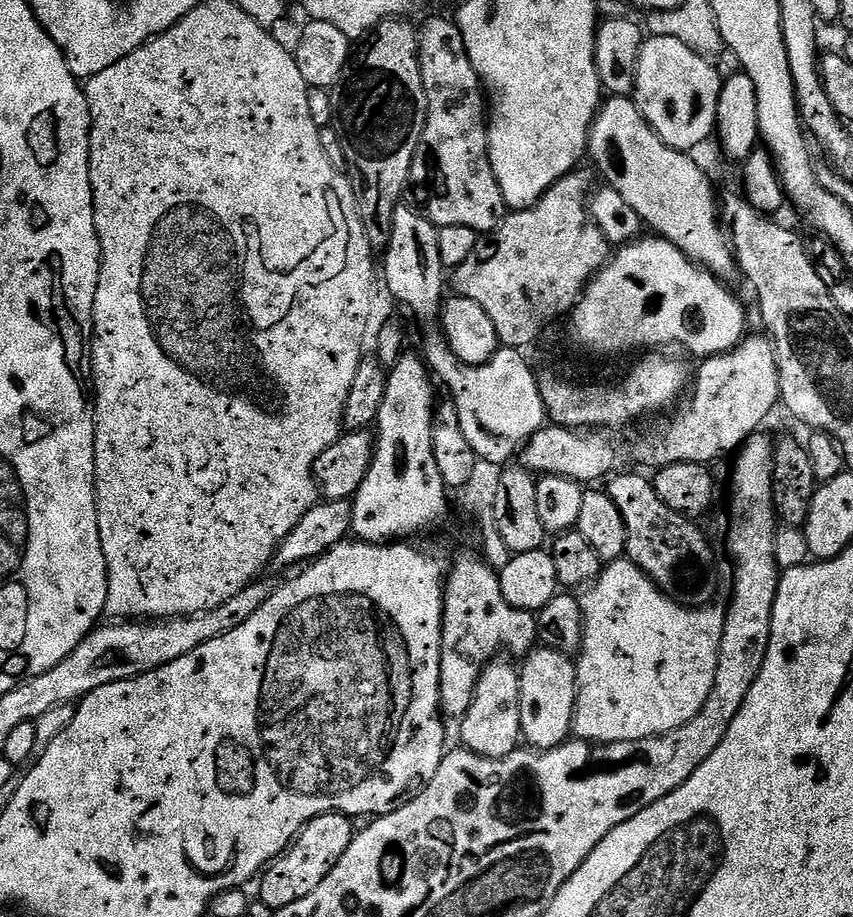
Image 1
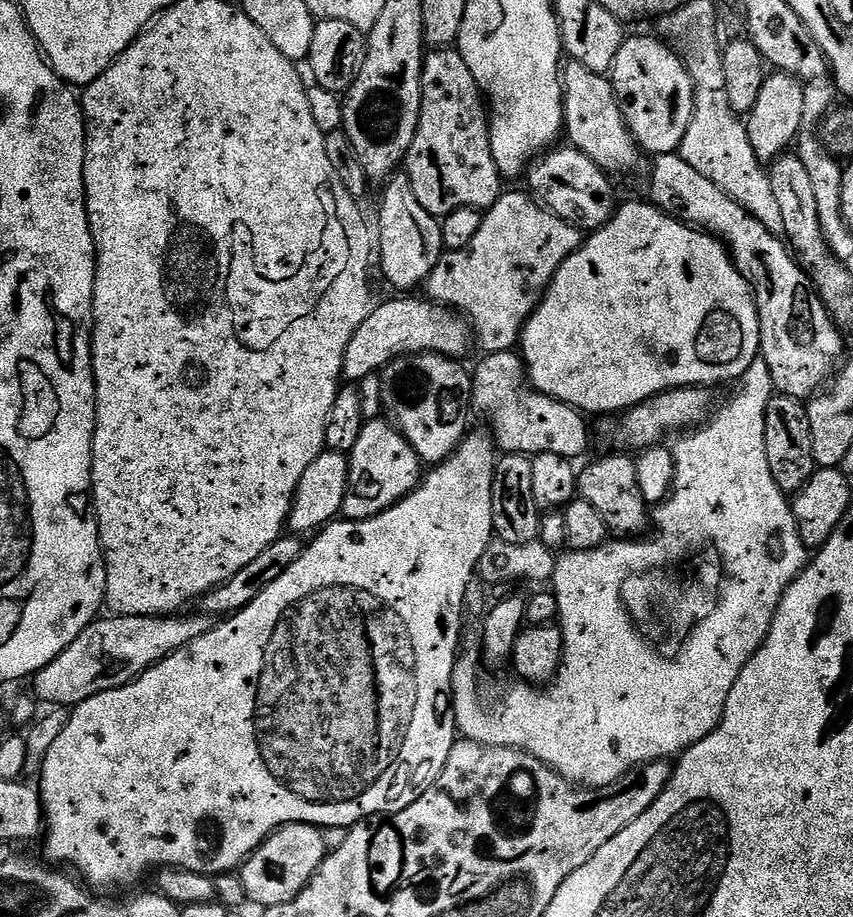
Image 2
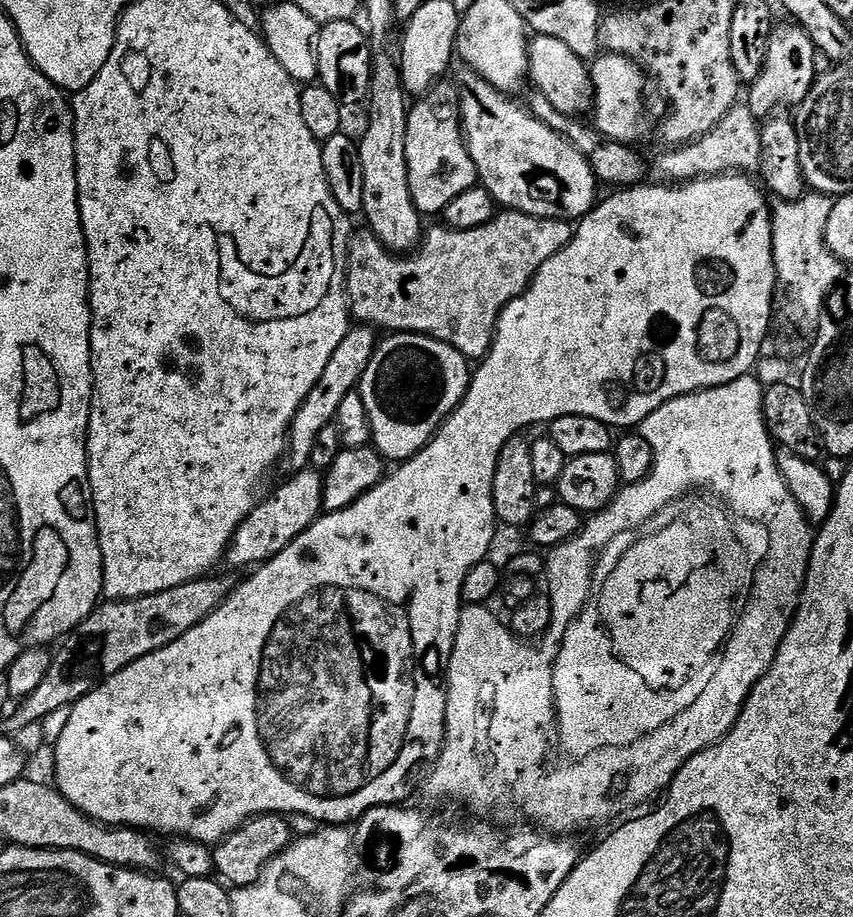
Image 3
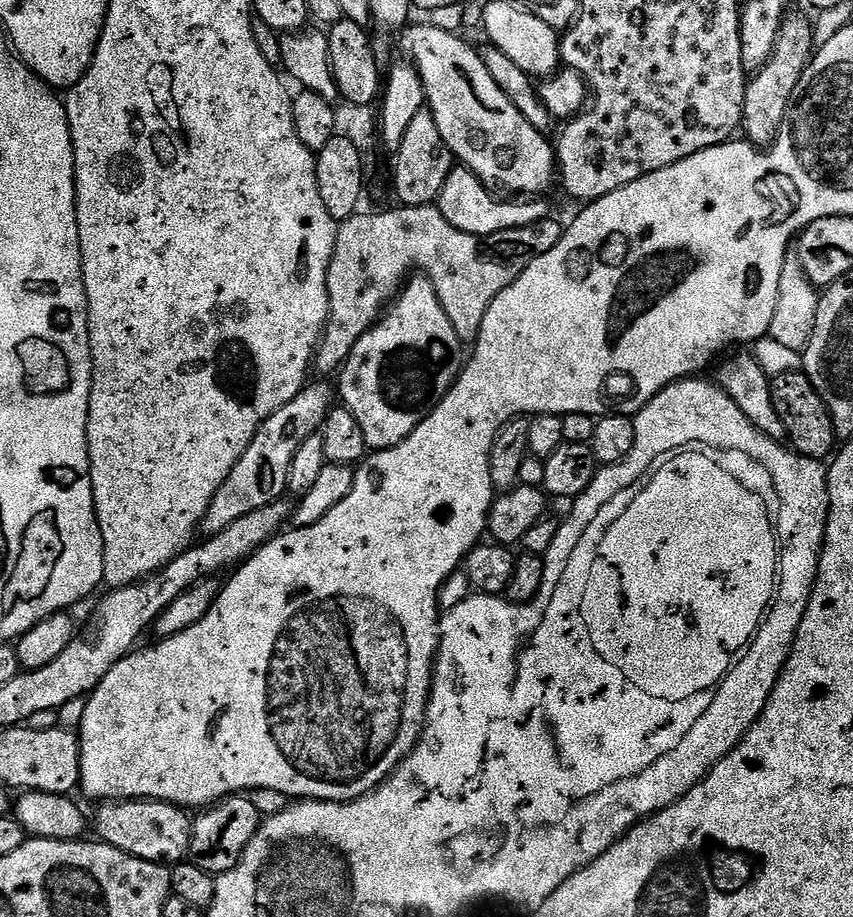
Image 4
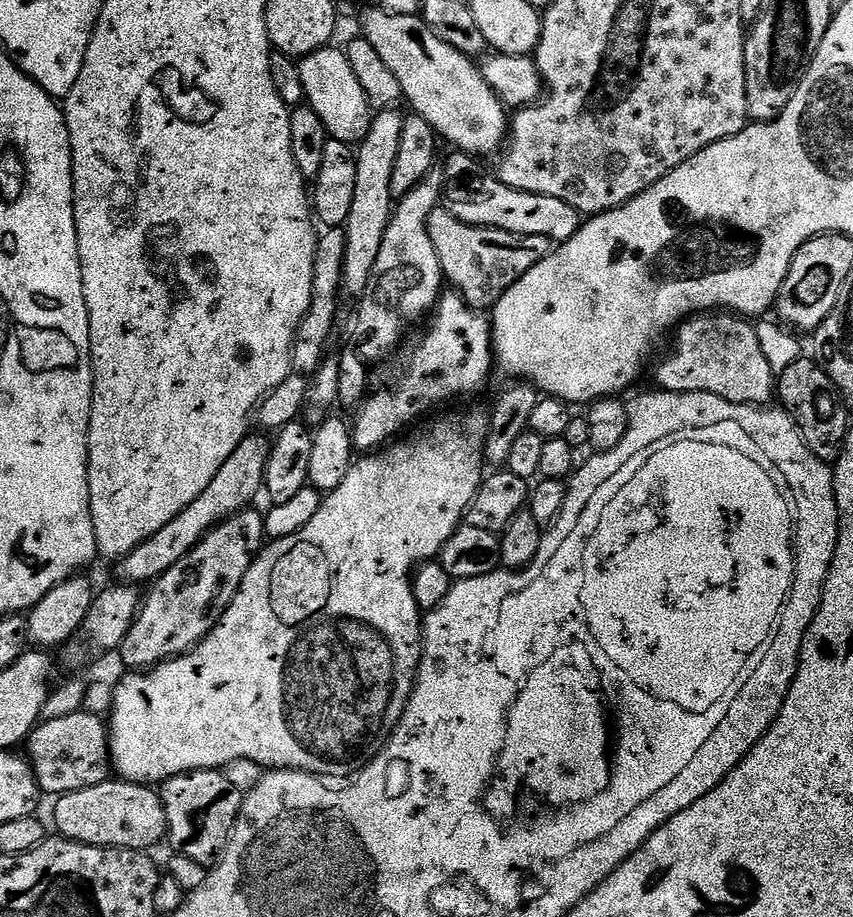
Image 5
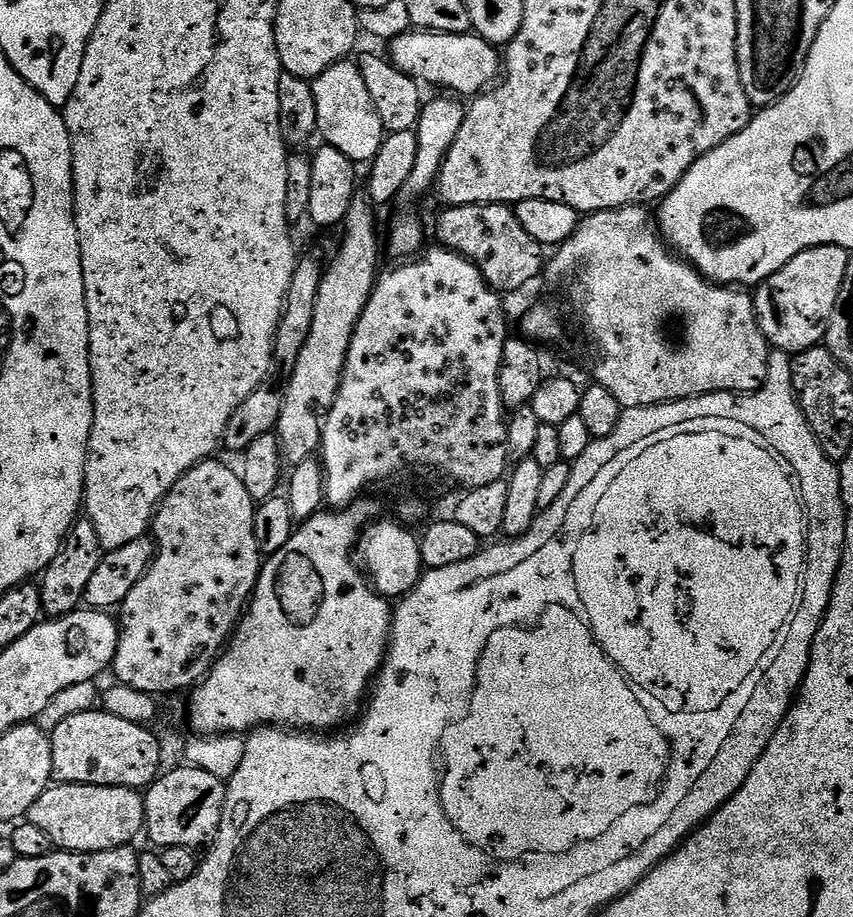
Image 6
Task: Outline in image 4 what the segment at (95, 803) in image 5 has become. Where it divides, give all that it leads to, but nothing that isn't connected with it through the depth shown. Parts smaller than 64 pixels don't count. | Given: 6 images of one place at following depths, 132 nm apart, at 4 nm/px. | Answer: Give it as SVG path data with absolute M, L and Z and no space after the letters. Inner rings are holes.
M154 800L105 801L99 805L94 832L106 844L114 845L144 861L171 866L181 863L192 841L191 817L174 804Z

